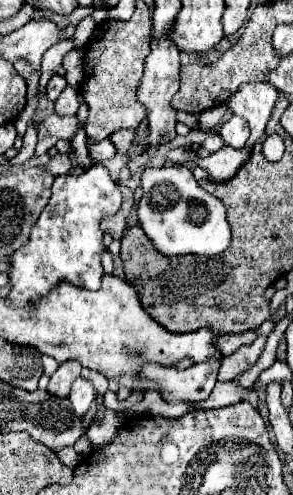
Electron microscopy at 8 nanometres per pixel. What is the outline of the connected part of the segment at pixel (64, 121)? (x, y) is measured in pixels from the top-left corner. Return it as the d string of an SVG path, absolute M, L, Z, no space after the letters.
M51 114L47 116L39 128L37 128L37 134L39 134L39 142L37 142L37 150L35 154L45 154L49 148L53 148L57 144L57 140L71 140L75 136L75 132L81 128L83 124L79 122L77 114L73 116L59 116L59 114Z

